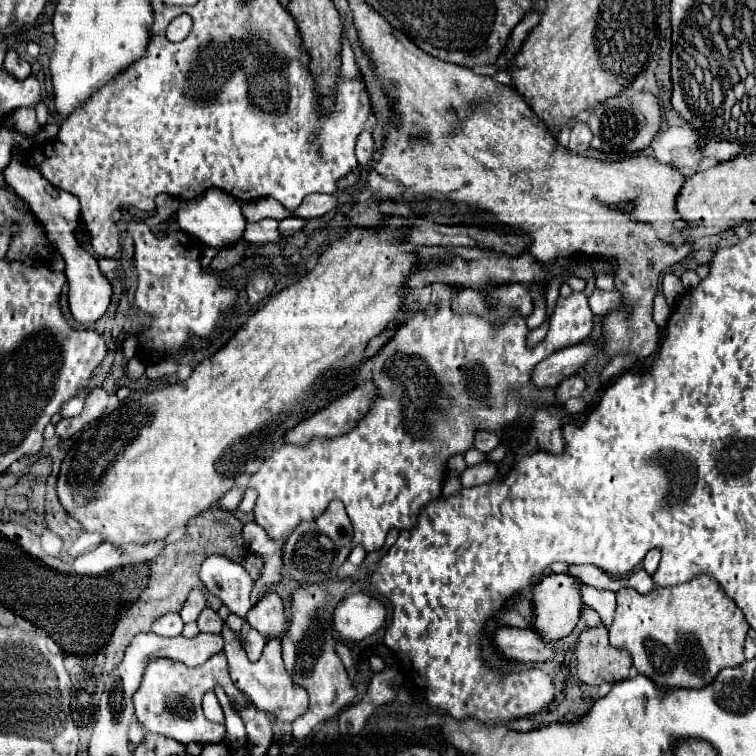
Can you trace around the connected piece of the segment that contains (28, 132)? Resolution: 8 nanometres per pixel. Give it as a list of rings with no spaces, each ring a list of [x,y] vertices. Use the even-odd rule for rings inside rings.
[[[19,108],[13,118],[11,118],[13,126],[17,132],[25,134],[25,136],[35,136],[39,132],[39,124],[35,120],[35,108]]]

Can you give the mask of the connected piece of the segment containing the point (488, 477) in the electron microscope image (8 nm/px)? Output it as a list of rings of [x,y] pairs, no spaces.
[[[481,462],[477,466],[469,466],[463,474],[461,474],[461,484],[463,488],[473,488],[473,486],[481,486],[487,484],[495,478],[497,468],[493,462]]]

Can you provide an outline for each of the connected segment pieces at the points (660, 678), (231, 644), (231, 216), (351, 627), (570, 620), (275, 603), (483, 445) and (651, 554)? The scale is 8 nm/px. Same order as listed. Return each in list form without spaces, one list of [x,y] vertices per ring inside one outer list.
[[[695,576],[689,582],[653,588],[649,594],[639,594],[633,588],[623,588],[617,592],[617,610],[613,624],[609,628],[611,646],[623,648],[631,654],[633,666],[639,674],[653,678],[653,682],[663,688],[705,688],[715,680],[719,670],[727,666],[739,666],[745,662],[743,642],[749,624],[737,604],[727,598],[723,588],[711,576]]]
[[[227,626],[223,628],[223,638],[225,638],[225,656],[227,656],[227,662],[229,662],[231,680],[235,682],[235,686],[243,694],[249,696],[253,706],[257,706],[259,710],[263,710],[263,712],[267,712],[267,714],[271,714],[271,716],[275,716],[277,720],[283,720],[283,722],[293,722],[295,718],[299,718],[307,712],[307,706],[309,706],[307,690],[297,686],[291,680],[291,676],[287,674],[287,670],[283,666],[283,658],[281,658],[281,642],[277,638],[271,638],[265,644],[263,654],[257,662],[249,662],[239,638]]]
[[[207,190],[203,196],[181,202],[177,210],[177,222],[183,232],[199,238],[203,244],[213,248],[225,248],[243,238],[243,230],[247,226],[243,214],[241,214],[241,202],[237,198],[231,198],[231,194],[225,194],[223,190]]]
[[[355,592],[347,596],[335,610],[333,624],[343,638],[363,640],[383,628],[387,620],[387,608],[377,598]]]
[[[549,574],[545,576],[539,584],[535,584],[533,588],[533,630],[547,642],[557,642],[565,636],[571,634],[571,630],[575,628],[579,614],[581,614],[581,594],[579,594],[581,582],[567,576],[567,574]]]
[[[269,592],[263,596],[251,610],[249,610],[249,624],[261,632],[263,636],[281,636],[285,634],[289,622],[285,618],[285,606],[283,600]]]
[[[477,430],[477,432],[475,432],[475,444],[473,444],[473,446],[475,446],[479,452],[491,452],[491,450],[495,450],[495,448],[499,446],[499,442],[501,442],[501,438],[499,438],[497,432]]]
[[[649,550],[647,556],[645,556],[645,560],[643,560],[643,568],[649,574],[653,574],[657,570],[657,566],[659,566],[659,558],[661,558],[661,552],[659,550]]]

